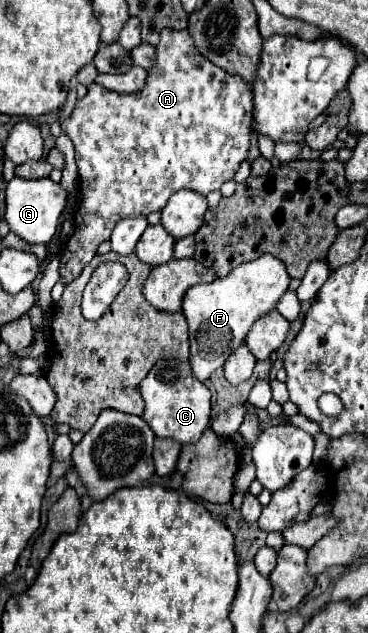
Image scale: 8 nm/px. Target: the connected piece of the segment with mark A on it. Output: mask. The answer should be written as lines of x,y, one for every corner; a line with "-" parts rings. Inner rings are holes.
163,29
155,49
155,61
147,71
147,81
141,91
131,95
115,93
91,83
87,95
75,103
71,117
61,123
63,133
75,147
81,191
81,203
75,213
75,231
61,253
59,273
67,283
79,277
83,267
95,257
97,245
111,237
111,231
119,219
147,217
153,211
161,211
169,197
179,189
189,189
201,193
203,197
211,191
219,191
223,183
233,179
239,163
247,159
253,121
249,85
241,77
223,73
223,69
211,65
211,61
195,49
187,29

